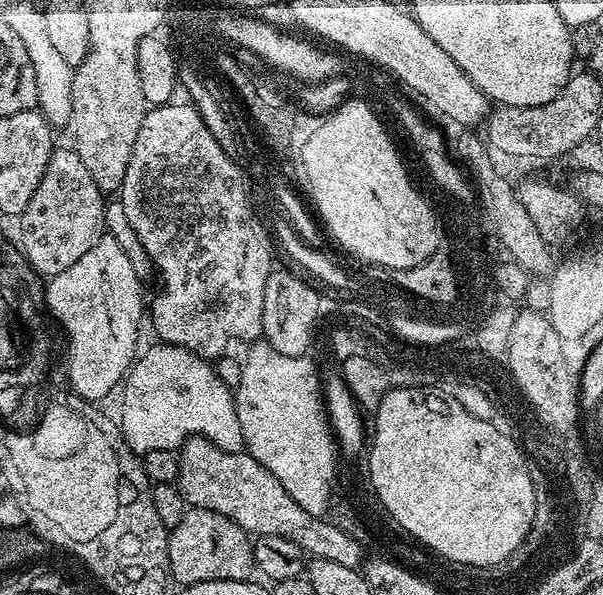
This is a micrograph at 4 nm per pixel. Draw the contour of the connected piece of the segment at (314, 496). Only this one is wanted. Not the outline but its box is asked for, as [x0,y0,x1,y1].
[233,342,331,517]

